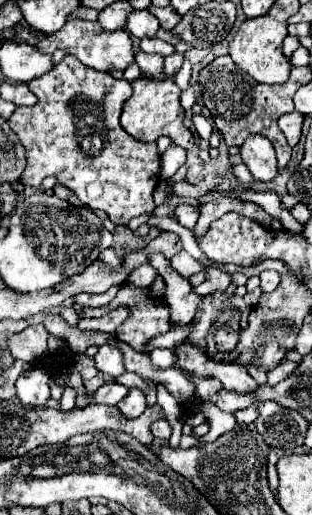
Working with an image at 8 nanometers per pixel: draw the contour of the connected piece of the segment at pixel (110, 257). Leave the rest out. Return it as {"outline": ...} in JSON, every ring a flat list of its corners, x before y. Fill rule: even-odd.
{"outline":[[112,248,103,250,98,259,101,260,106,266,109,266,109,268,113,268,113,270,117,270,117,268,121,266,121,260,117,260,117,255]]}

